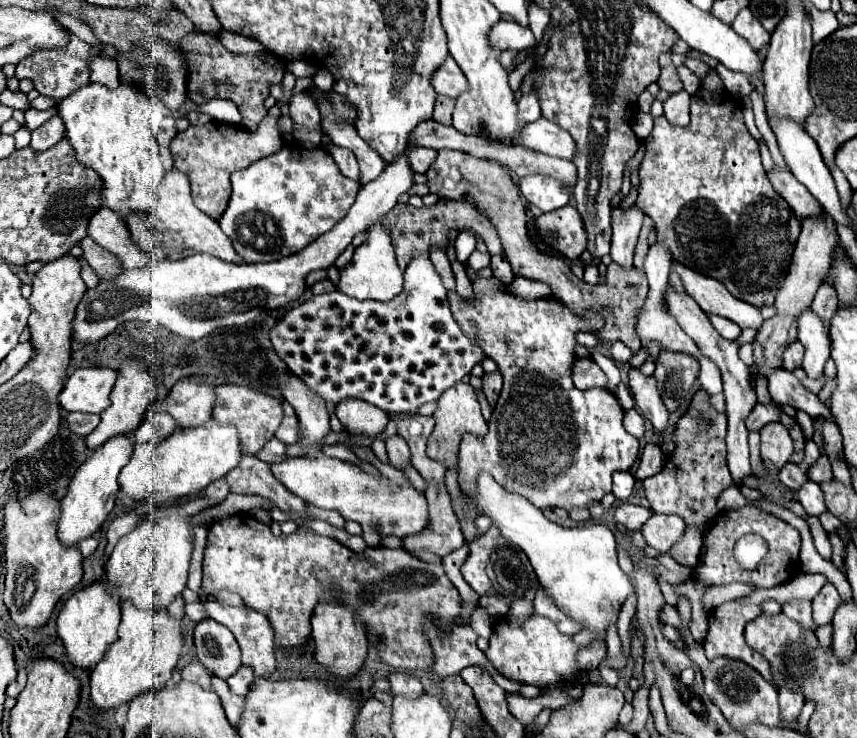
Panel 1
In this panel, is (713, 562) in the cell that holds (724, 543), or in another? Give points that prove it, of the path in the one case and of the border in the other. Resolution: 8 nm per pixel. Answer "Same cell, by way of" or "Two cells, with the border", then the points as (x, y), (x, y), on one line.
Same cell, by way of (714, 552)

